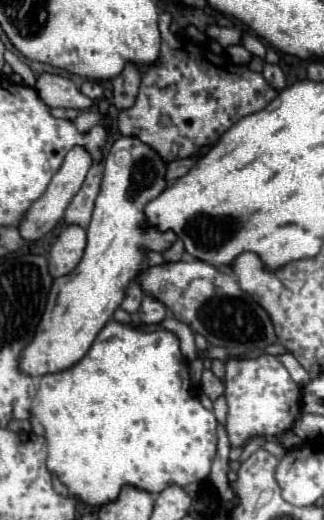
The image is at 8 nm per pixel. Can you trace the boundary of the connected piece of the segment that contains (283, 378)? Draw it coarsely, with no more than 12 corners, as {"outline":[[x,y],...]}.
{"outline":[[267,353],[225,363],[231,447],[289,431],[301,387]]}

